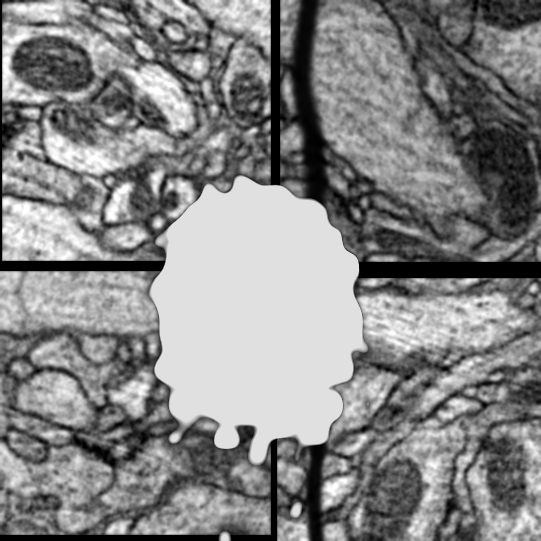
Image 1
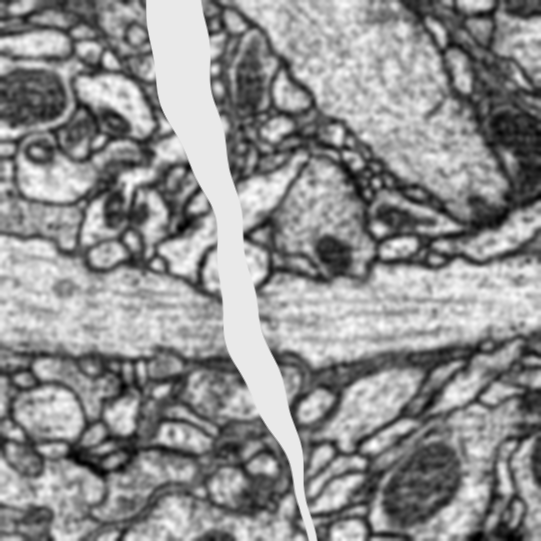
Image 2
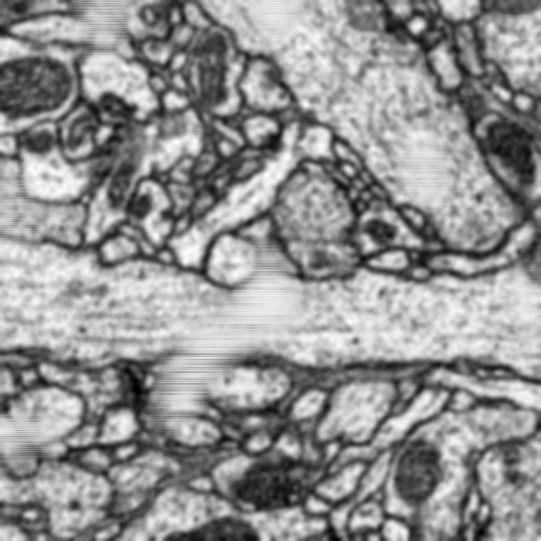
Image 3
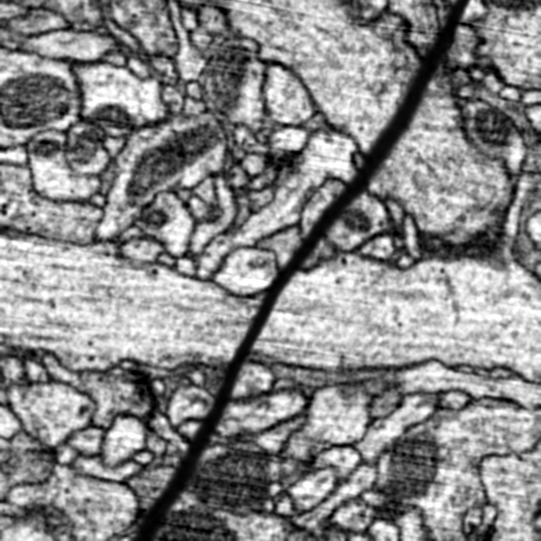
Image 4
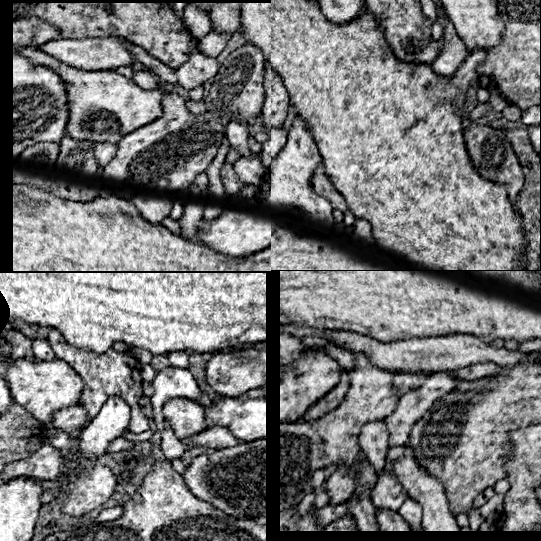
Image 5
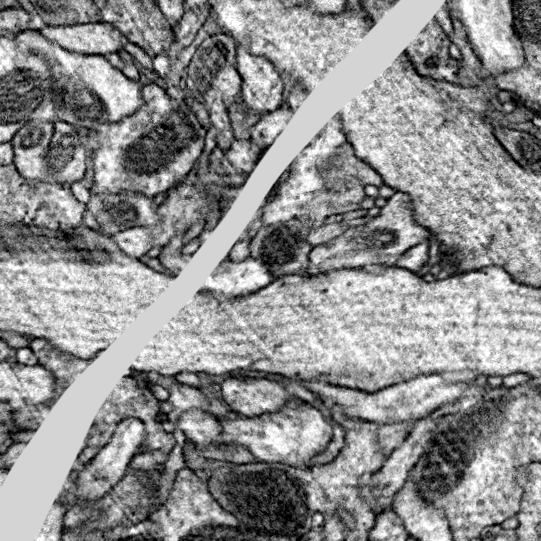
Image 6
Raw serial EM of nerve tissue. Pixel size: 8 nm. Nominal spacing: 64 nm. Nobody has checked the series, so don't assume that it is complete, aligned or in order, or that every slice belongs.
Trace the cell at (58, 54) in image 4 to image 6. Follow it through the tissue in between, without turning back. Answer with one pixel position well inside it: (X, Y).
(101, 37)

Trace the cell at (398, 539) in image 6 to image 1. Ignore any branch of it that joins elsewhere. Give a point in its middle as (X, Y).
(330, 540)

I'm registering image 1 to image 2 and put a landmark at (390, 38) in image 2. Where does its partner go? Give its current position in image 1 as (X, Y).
(351, 26)

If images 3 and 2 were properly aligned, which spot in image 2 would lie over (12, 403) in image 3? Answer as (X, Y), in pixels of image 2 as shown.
(9, 401)

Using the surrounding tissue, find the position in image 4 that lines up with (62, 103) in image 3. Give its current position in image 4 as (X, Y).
(70, 117)

